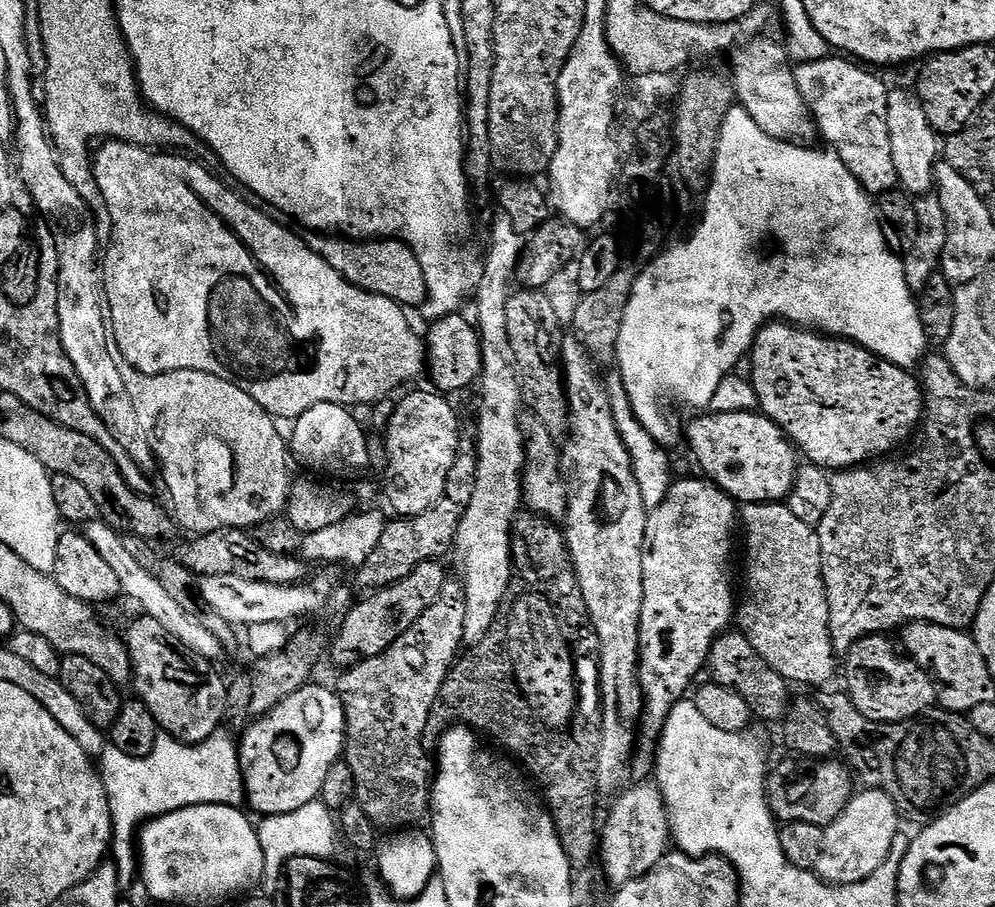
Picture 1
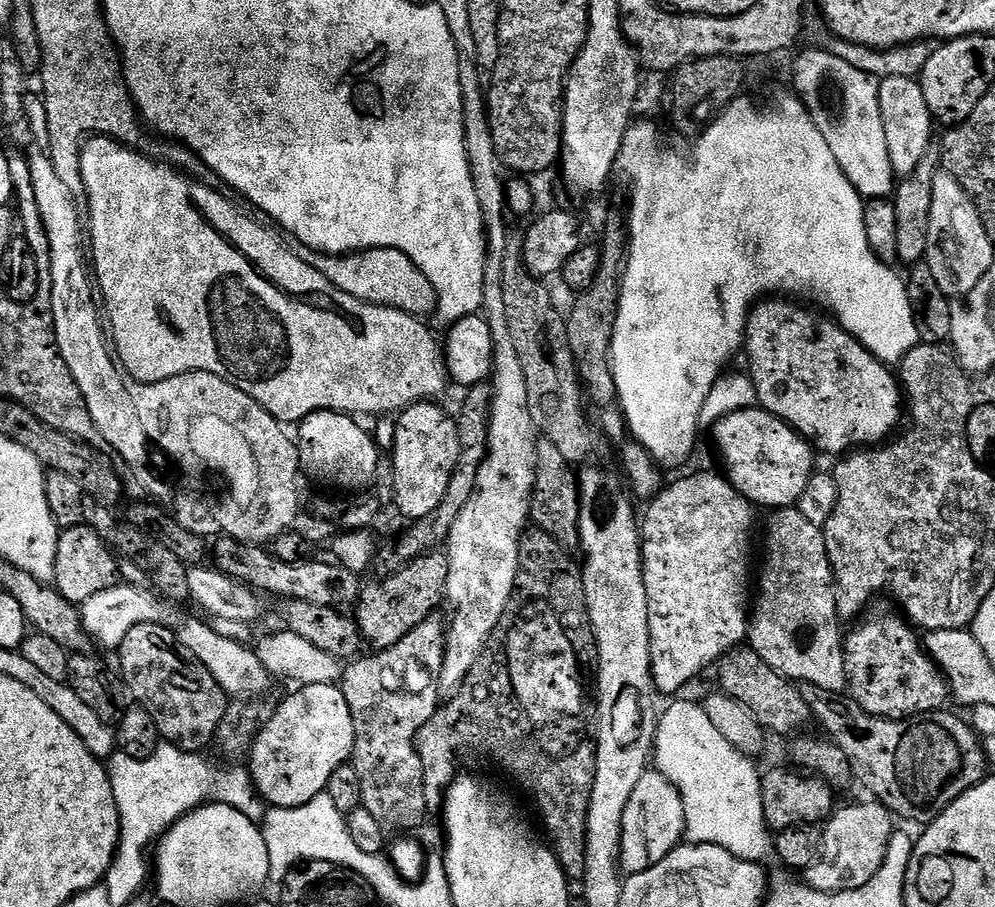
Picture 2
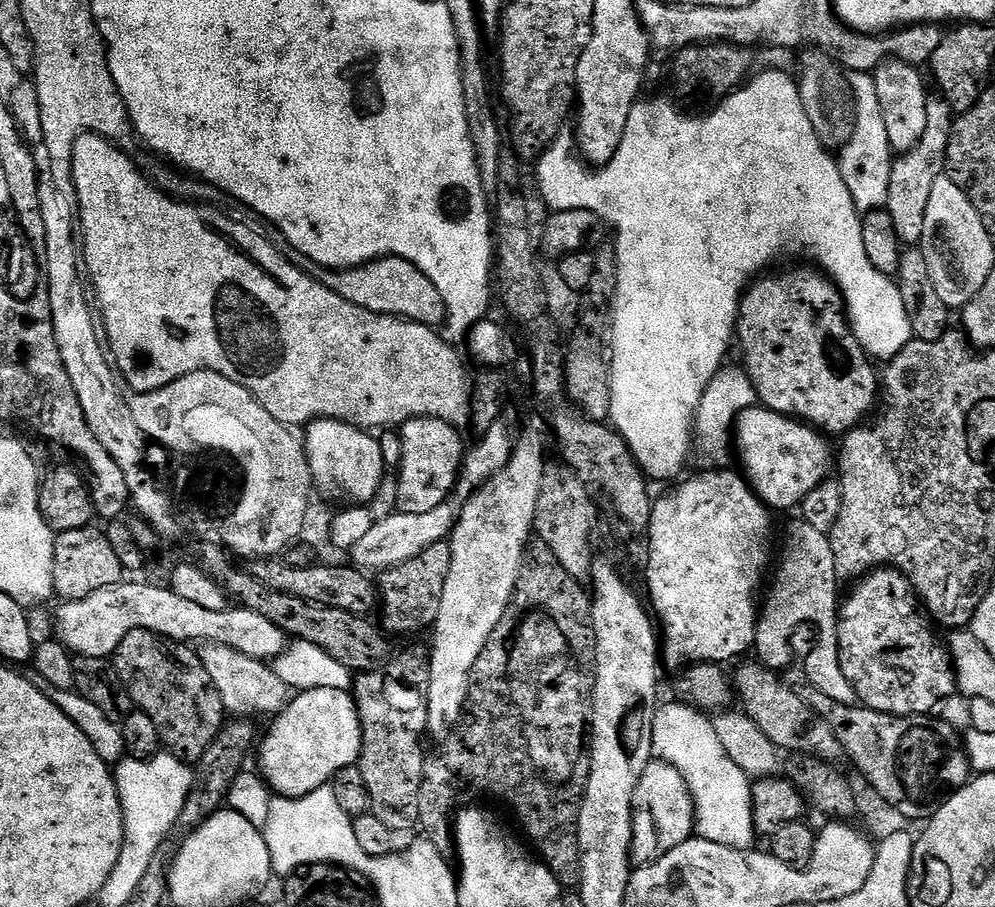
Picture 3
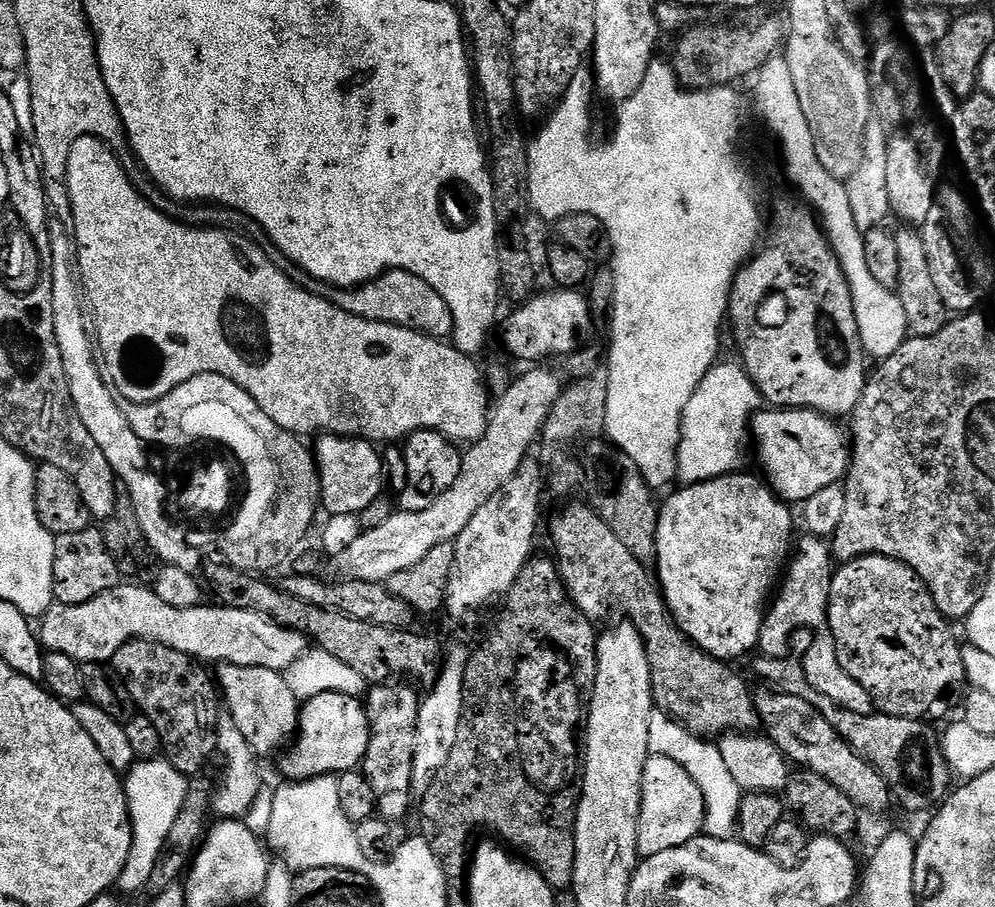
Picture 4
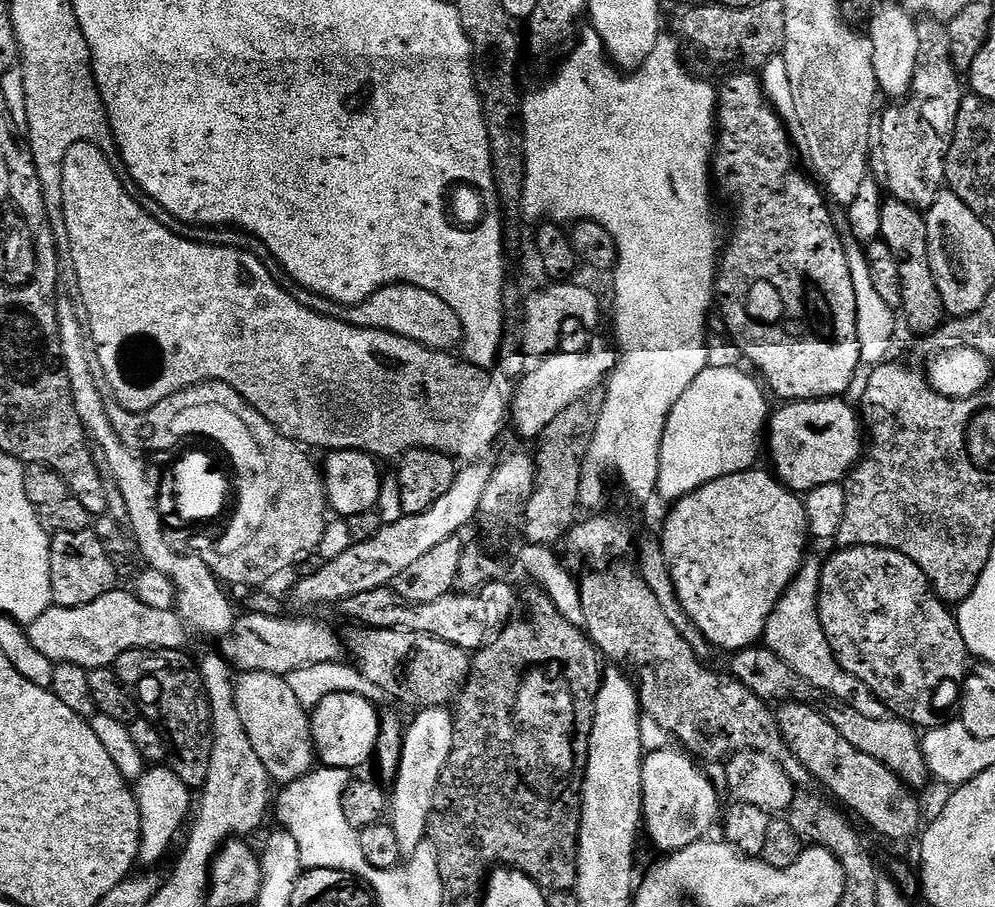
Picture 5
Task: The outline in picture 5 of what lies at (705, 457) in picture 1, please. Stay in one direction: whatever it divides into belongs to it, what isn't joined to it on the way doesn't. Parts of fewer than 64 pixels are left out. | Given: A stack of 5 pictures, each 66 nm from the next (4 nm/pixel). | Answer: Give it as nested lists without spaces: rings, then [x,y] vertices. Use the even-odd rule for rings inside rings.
[[[844,398],[793,400],[781,403],[781,408],[769,415],[766,452],[772,455],[771,467],[785,488],[806,494],[818,486],[841,483],[856,467],[862,455],[862,421],[857,409],[846,401]]]

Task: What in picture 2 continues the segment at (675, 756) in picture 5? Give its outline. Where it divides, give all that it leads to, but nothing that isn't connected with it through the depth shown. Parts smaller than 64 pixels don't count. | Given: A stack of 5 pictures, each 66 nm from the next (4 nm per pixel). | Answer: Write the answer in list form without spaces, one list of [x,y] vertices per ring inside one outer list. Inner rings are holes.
[[[655,770],[644,772],[642,778],[638,778],[638,786],[634,786],[634,794],[630,794],[630,802],[626,802],[626,810],[622,814],[621,873],[633,876],[642,874],[642,870],[650,870],[650,866],[658,866],[658,862],[680,847],[685,839],[685,822],[682,794],[678,794],[676,787],[662,773]]]

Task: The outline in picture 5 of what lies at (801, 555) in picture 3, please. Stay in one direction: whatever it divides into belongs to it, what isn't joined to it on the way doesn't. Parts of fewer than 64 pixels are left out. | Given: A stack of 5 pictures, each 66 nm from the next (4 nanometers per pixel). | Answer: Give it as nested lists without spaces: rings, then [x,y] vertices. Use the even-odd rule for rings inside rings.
[[[809,555],[805,559],[798,574],[790,582],[790,586],[784,591],[778,606],[774,606],[766,622],[762,637],[763,647],[778,654],[778,658],[782,658],[782,662],[789,664],[802,678],[806,678],[806,682],[810,682],[815,688],[835,700],[846,702],[848,707],[858,710],[858,714],[863,714],[866,718],[889,719],[889,710],[880,701],[878,694],[874,694],[874,690],[870,690],[866,682],[842,670],[842,666],[830,650],[830,642],[822,630],[822,622],[818,614],[818,594],[823,569],[821,557]]]

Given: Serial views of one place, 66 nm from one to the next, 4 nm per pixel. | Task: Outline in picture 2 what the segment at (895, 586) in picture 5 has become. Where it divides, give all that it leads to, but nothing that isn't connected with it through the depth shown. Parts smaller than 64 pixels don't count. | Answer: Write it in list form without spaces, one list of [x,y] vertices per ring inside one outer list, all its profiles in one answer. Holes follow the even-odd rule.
[[[880,612],[877,616],[865,615],[855,625],[856,629],[844,636],[847,691],[864,712],[884,720],[924,716],[927,712],[943,709],[947,705],[944,703],[950,700],[944,673],[924,651],[917,629],[903,615],[895,615],[888,612]]]

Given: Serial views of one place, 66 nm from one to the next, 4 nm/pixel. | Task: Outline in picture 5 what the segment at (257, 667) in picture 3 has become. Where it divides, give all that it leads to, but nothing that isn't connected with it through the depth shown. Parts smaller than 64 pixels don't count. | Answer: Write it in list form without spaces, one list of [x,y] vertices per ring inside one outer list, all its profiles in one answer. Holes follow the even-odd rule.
[[[240,672],[235,677],[236,705],[242,730],[254,746],[254,754],[266,766],[269,781],[277,785],[293,784],[298,778],[313,771],[318,757],[312,746],[312,722],[309,709],[298,702],[294,690],[290,690],[287,679],[261,672]]]

